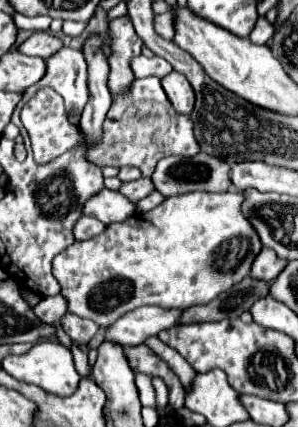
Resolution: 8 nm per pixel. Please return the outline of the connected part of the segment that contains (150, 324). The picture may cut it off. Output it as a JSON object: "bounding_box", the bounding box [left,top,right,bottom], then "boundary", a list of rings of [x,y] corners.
{"bounding_box":[105,309,183,345],"boundary":[[[135,309],[135,313],[127,313],[119,321],[115,321],[115,325],[107,327],[105,339],[115,341],[119,345],[141,345],[147,337],[177,325],[181,313],[183,309]]]}

